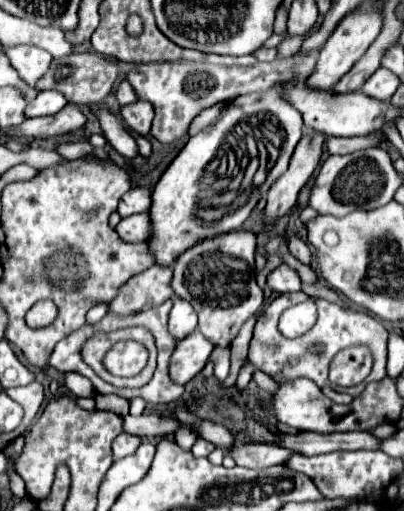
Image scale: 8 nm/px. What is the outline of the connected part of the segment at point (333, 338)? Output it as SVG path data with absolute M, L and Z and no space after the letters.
M292 291L292 293L282 293L280 297L276 297L270 303L270 307L256 321L254 337L250 341L248 361L252 361L256 365L256 369L264 371L266 375L270 375L276 381L308 377L318 387L334 387L328 381L328 365L332 361L332 355L336 355L338 349L346 349L346 347L354 347L354 345L366 345L370 349L370 353L372 353L372 359L374 359L372 373L364 379L364 383L360 383L356 387L348 387L344 391L348 395L356 397L356 395L360 395L364 391L364 387L370 381L384 379L386 377L386 341L388 341L388 331L384 329L384 325L380 321L376 321L368 313L354 311L354 309L348 309L348 307L340 307L340 305L330 303L326 299L318 299L318 321L316 321L316 327L312 327L310 333L302 335L300 339L284 339L284 337L280 337L280 333L276 329L276 315L280 315L286 307L302 303L306 299L310 299L306 293Z

